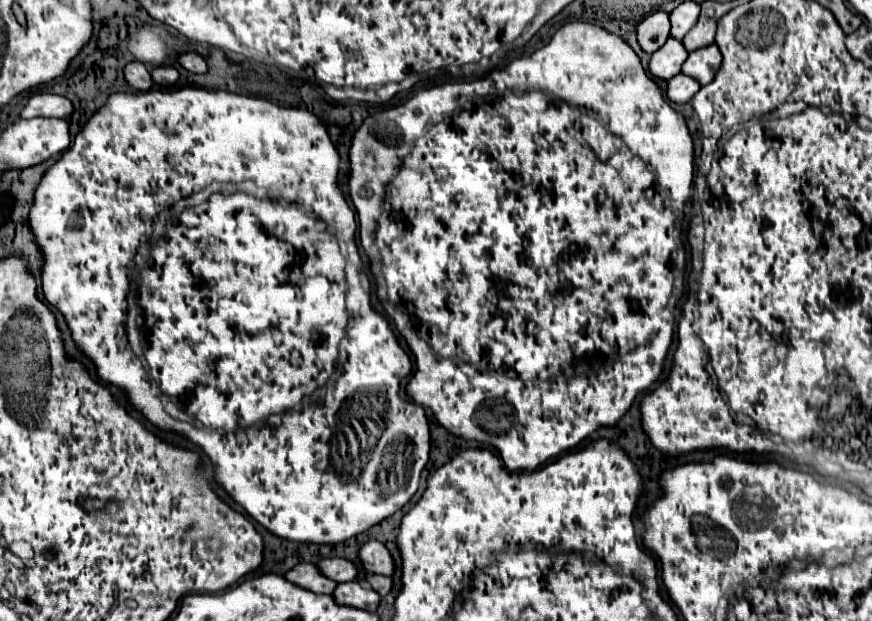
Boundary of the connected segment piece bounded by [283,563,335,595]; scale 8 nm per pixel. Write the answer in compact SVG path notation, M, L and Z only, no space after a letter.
M299 563L291 571L287 571L283 577L289 583L293 583L297 587L303 587L307 591L313 591L313 593L331 595L333 589L335 589L335 581L327 581L327 577L323 577L319 573L319 569L311 563Z

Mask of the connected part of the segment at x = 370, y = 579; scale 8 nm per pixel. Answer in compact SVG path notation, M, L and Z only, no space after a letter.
M367 575L365 581L371 585L373 591L377 591L381 597L385 597L391 591L391 577L385 575Z

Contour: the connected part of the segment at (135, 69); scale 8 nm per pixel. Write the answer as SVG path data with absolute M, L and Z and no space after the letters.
M139 61L127 63L125 69L123 69L123 73L125 73L125 81L127 81L133 89L137 89L137 91L147 91L147 89L151 89L151 85L153 85L149 69L147 69L143 63L139 63Z

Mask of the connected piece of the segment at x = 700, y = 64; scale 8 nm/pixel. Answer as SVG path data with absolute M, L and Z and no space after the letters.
M709 45L709 47L697 49L695 53L689 53L687 61L681 67L681 73L693 77L699 85L707 85L713 81L719 69L719 61L721 61L721 53L717 45Z

